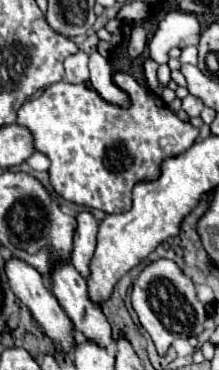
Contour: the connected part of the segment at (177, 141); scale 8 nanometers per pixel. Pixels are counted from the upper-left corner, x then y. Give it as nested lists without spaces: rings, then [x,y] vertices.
[[[114,73],[114,83],[128,95],[130,107],[120,107],[120,105],[112,105],[112,103],[104,101],[94,89],[90,89],[90,87],[84,85],[84,83],[76,83],[76,85],[74,85],[74,83],[58,81],[58,83],[52,83],[40,97],[36,97],[36,99],[32,99],[32,101],[26,101],[26,103],[18,109],[18,119],[16,119],[16,123],[22,125],[22,127],[26,127],[26,129],[32,133],[32,137],[34,137],[34,149],[40,151],[40,153],[44,153],[44,155],[50,159],[50,169],[48,169],[48,173],[50,173],[50,185],[54,187],[54,191],[56,191],[58,195],[62,195],[64,199],[74,201],[74,203],[78,203],[78,205],[84,205],[84,207],[88,207],[88,209],[100,209],[100,211],[104,211],[104,213],[126,213],[126,211],[130,211],[130,207],[132,207],[132,189],[134,189],[134,185],[136,185],[138,181],[144,181],[144,179],[156,179],[156,177],[160,175],[160,163],[162,163],[162,159],[186,151],[186,149],[196,141],[200,129],[198,129],[198,127],[192,127],[192,125],[186,123],[186,121],[182,121],[176,113],[172,113],[172,111],[166,107],[166,103],[164,103],[154,91],[150,91],[148,87],[138,85],[130,75],[126,75],[126,73]]]

